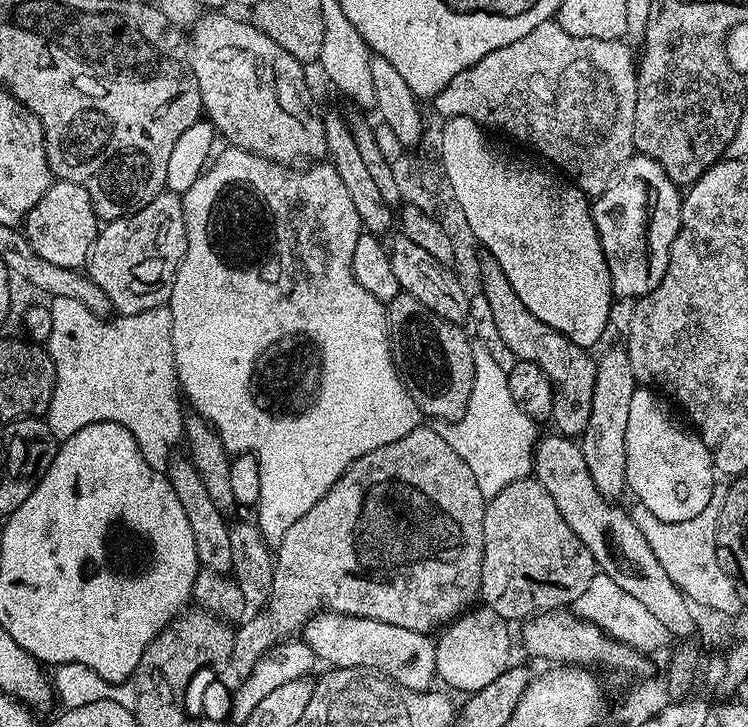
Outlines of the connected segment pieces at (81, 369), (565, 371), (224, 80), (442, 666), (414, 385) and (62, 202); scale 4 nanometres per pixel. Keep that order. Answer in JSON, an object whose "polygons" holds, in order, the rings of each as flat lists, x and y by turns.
{"polygons":[[[53,296,50,300,52,329,46,347,56,371,56,385,50,398,46,419,57,441,68,440,78,430,94,422,118,422,132,432,150,466,164,470,174,455,176,443,184,434,185,412,180,410,182,393,176,379,171,307,142,310,133,316,117,315,116,320,95,316,74,298]],[[490,255,480,257,482,274,480,275,480,291,484,296,484,304,488,307,488,316,496,327,496,336,513,352,516,360,534,362,550,378,554,392,554,406,550,417,556,423,555,431,561,436,579,438,584,435,586,424,590,422,590,410,594,402,594,382,596,381,597,361,592,360,592,352,580,348,570,338,566,338,558,330,546,326,526,306,522,306,522,298,514,294,514,286,510,286,510,278,506,278,502,266]],[[216,10,211,14,201,15,200,21,191,25,190,28,190,59,194,70,194,78,198,78,198,90,202,98,203,115,212,121,212,127,216,129,223,139,224,136,228,139,227,143,231,147,253,152,262,158,274,161,275,164,296,166,301,162,323,161,329,155,329,150,326,146,326,134,324,133,324,118,319,111,316,113,316,104,312,101,312,92,308,89,307,78,304,77,304,72,306,72,305,65,299,64,293,56,286,54,286,50,282,50,282,46,278,46,278,42,266,38,266,34,262,34,262,30,258,30,255,24,247,19,244,19,245,21,235,20,234,17,227,16,228,14,227,11]],[[486,606,473,607,464,615,457,616,439,633,436,640,437,677,463,694,490,686,490,682,494,682,494,678,498,678,498,674,510,666,511,660,508,659,512,656,512,636,507,632,508,628,509,623]],[[399,294,393,300,386,304,386,311,388,314,388,343,392,345,392,361,397,364,398,371,400,373,400,380,404,384,404,389,408,391,408,396,414,398,417,409,421,413,424,412,428,416,433,416,434,419,440,420,439,422,451,422,462,418,462,414,466,414,466,406,470,402,470,394,472,393,472,387,474,386,474,354,472,349,474,347,473,341,468,341,468,336,463,332,459,323,444,320,438,314,428,311,428,309,422,307,415,302,410,303,409,297,404,294]],[[56,180,28,211,22,231,30,246,34,246,46,262,54,262,54,266,83,269,86,258,92,253,92,243,96,241,98,231,98,217,92,208,90,194,74,182]]]}

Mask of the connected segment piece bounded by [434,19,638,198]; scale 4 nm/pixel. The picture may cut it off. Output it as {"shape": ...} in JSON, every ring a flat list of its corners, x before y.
{"shape":[[555,19,547,20,542,22,542,26,534,26,526,38,518,38,518,42,510,42,510,46,502,46,502,50,486,54,486,58,477,64,450,78,450,82,446,82,446,86,434,98,436,112,440,118,465,116,481,124,485,130,497,128,529,144,549,160,549,165,557,164,552,166,589,197,595,198,608,187,622,165,634,154,638,66,634,61,634,52,627,46,623,39,574,38,574,34,566,34]]}

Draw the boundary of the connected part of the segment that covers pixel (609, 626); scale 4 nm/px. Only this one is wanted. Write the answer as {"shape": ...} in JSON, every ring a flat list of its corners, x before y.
{"shape":[[597,574,590,586,586,586,584,593,576,599,574,612,581,620,598,626,607,636,613,636,618,642,629,644,641,654,669,647,670,635,666,627,662,626,662,623,658,622,633,595,626,594,625,590,606,575]]}

